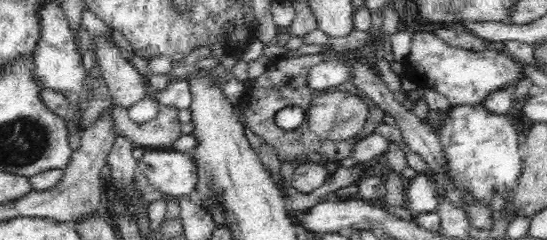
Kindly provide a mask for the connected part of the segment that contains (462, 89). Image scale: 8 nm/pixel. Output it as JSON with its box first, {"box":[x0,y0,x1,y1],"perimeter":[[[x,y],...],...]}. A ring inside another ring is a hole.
{"box":[404,32,527,107],"perimeter":[[[416,32],[412,36],[410,53],[404,59],[404,76],[408,77],[418,88],[432,88],[446,96],[451,107],[460,106],[482,106],[484,100],[491,92],[508,85],[518,85],[524,78],[527,78],[519,63],[509,57],[508,52],[500,52],[500,47],[491,46],[480,52],[472,52],[464,48],[450,46],[430,32]]]}

